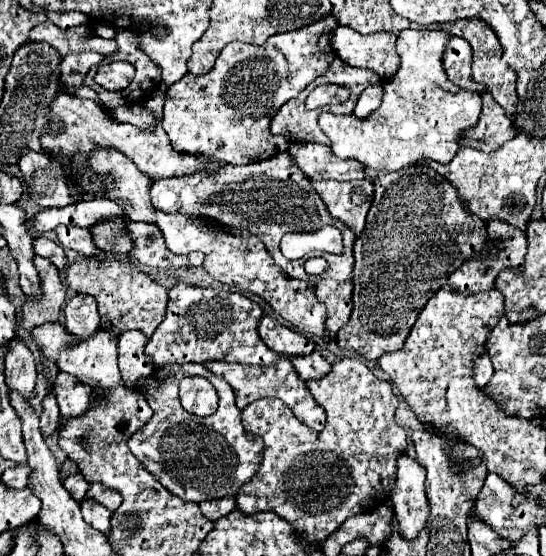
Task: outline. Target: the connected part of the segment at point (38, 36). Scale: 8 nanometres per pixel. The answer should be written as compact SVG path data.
M51 21L33 27L31 41L47 41L61 55L69 55L73 51L99 51L103 55L109 55L117 49L115 39L101 39L89 25L79 25L77 29L65 31Z

